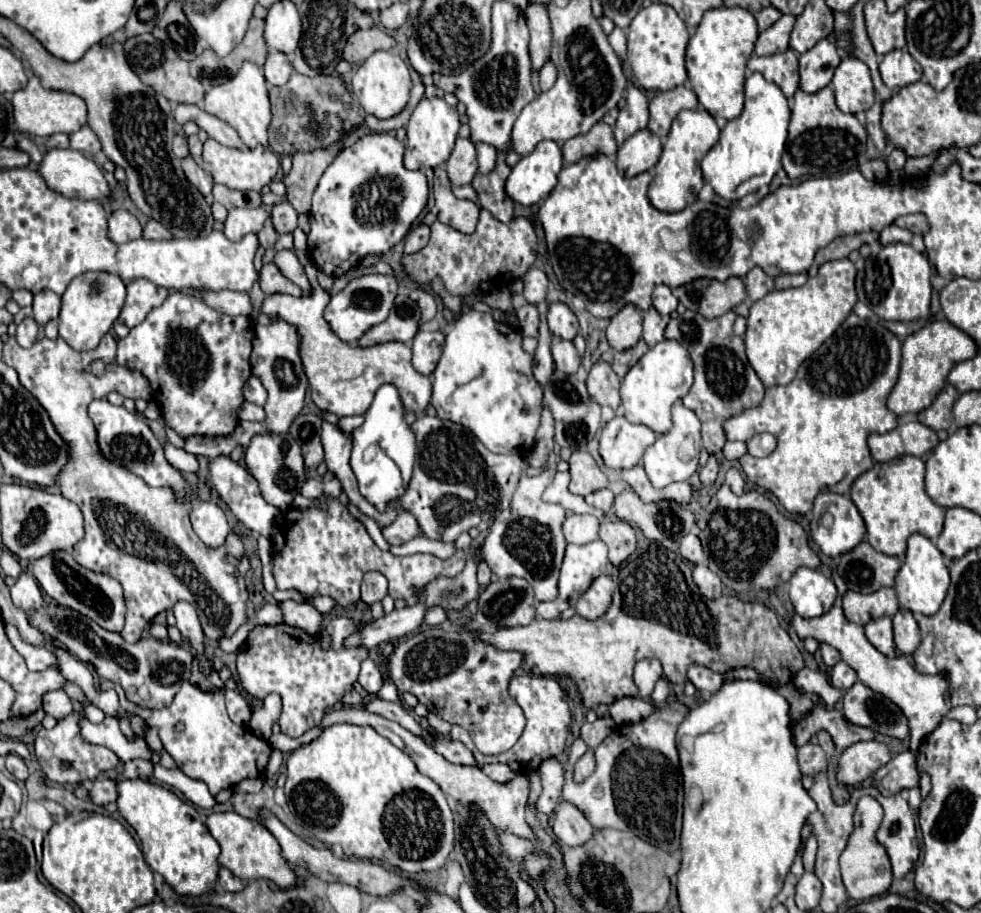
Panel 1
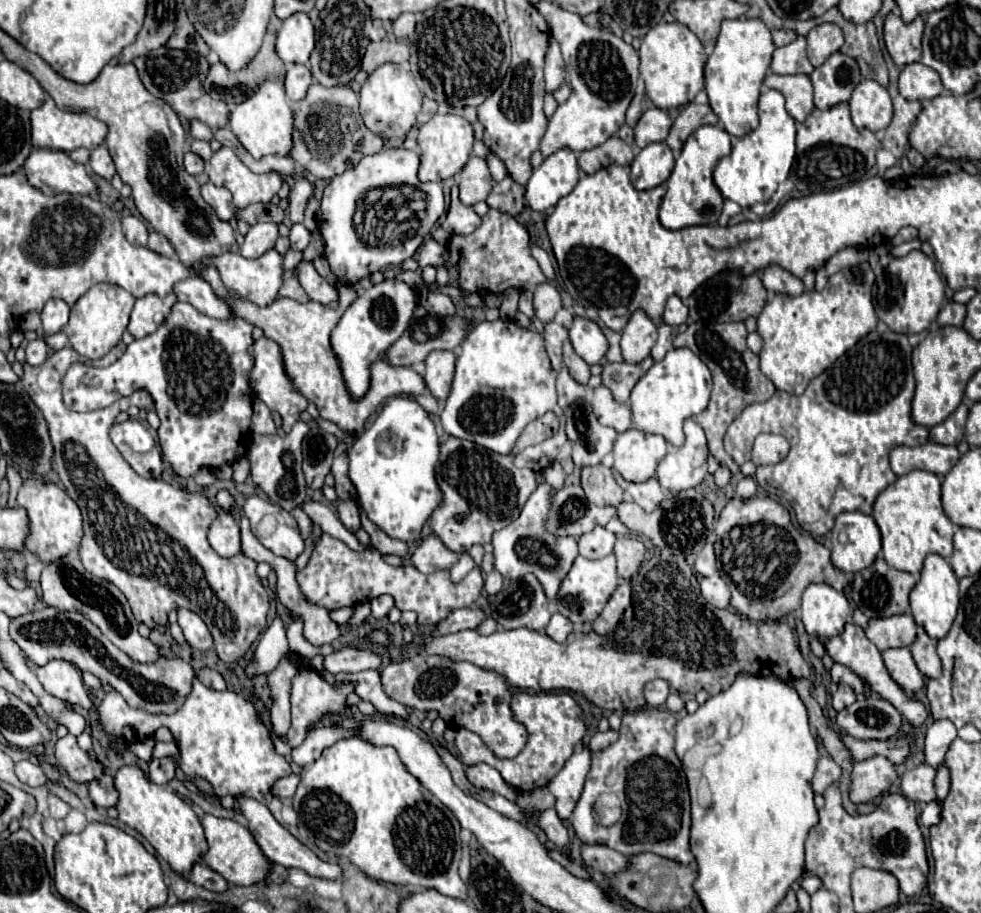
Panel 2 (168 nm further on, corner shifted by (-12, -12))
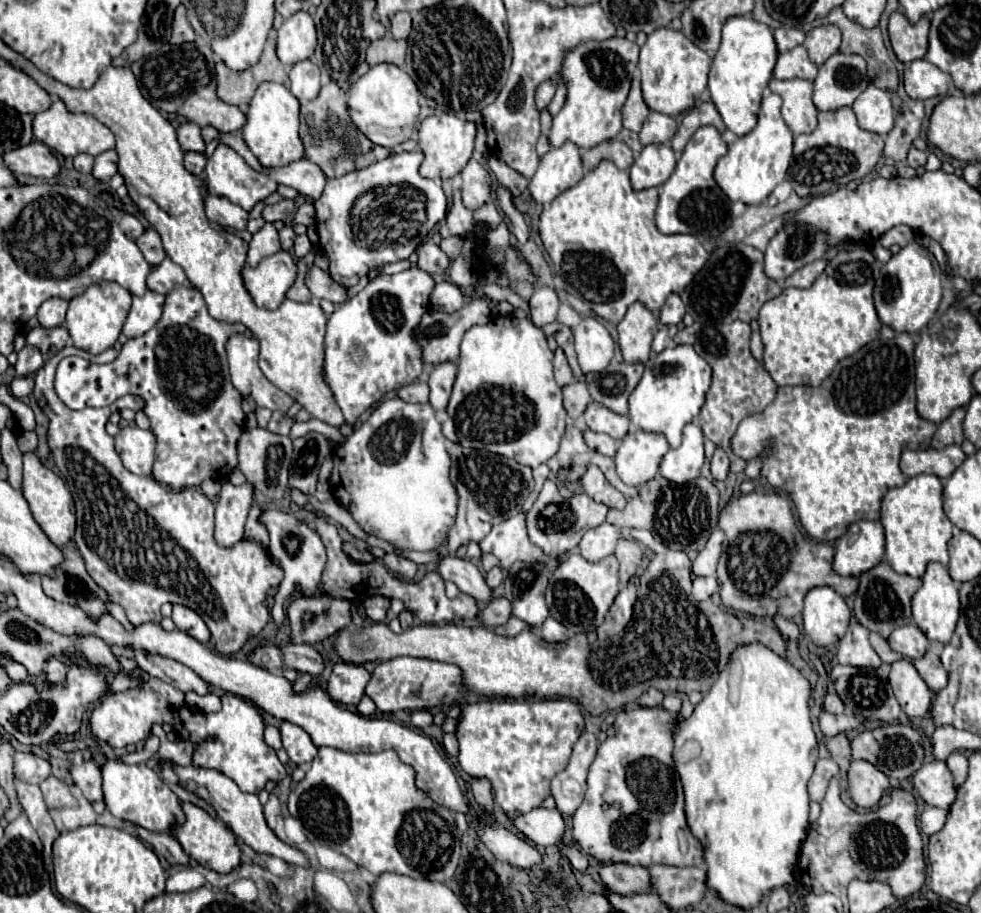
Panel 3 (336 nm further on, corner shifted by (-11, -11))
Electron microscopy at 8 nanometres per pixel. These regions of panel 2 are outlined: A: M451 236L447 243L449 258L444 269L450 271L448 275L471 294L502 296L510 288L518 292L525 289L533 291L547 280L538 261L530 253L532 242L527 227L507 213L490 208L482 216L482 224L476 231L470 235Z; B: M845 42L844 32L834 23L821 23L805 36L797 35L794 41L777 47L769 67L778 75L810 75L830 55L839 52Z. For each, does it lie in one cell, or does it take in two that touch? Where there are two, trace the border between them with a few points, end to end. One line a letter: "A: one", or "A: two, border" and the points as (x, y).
A: one
B: two, border (805, 36), (806, 55), (814, 67)

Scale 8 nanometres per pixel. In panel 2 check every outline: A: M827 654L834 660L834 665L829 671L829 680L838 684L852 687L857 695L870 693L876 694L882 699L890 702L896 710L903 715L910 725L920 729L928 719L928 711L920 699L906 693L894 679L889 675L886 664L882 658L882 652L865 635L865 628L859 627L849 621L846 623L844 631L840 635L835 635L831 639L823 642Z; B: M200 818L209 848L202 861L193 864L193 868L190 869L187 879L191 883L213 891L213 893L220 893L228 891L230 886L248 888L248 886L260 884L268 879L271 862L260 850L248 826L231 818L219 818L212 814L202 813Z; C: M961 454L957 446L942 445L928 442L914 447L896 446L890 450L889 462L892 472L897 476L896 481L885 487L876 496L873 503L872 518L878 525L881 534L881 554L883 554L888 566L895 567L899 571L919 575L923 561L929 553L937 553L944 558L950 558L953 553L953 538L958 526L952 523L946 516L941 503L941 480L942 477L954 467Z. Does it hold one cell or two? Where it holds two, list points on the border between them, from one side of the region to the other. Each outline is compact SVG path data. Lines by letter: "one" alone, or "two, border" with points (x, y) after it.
A: two, border (834, 662), (839, 662), (849, 667), (863, 681), (868, 690)
B: two, border (202, 861), (219, 873), (231, 885)
C: two, border (897, 476), (916, 468), (923, 468), (941, 477)

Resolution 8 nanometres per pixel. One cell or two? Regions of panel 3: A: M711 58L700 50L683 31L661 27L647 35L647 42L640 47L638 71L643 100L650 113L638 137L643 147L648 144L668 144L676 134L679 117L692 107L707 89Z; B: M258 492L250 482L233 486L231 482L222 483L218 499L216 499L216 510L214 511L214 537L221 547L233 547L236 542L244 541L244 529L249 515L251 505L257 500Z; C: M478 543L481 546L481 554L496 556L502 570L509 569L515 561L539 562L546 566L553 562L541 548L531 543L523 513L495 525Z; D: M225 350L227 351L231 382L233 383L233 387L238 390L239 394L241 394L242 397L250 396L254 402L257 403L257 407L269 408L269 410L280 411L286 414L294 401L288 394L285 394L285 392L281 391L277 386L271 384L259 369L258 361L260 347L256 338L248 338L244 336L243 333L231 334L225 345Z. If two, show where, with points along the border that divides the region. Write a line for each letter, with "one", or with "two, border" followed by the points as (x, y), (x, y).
A: two, border (650, 111), (658, 111), (678, 118)
B: one
C: one
D: one

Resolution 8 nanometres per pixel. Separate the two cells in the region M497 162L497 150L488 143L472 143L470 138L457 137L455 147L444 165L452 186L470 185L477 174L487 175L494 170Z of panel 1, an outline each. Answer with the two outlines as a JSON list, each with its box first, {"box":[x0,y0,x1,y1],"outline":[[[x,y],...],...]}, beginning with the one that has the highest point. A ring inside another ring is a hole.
[{"box":[444,136,478,186],"outline":[[[458,136],[444,168],[452,186],[470,185],[478,172],[475,143]]]},{"box":[475,143,497,175],"outline":[[[475,143],[478,172],[477,174],[487,175],[494,170],[495,163],[497,162],[497,150],[488,145],[488,143]]]}]

